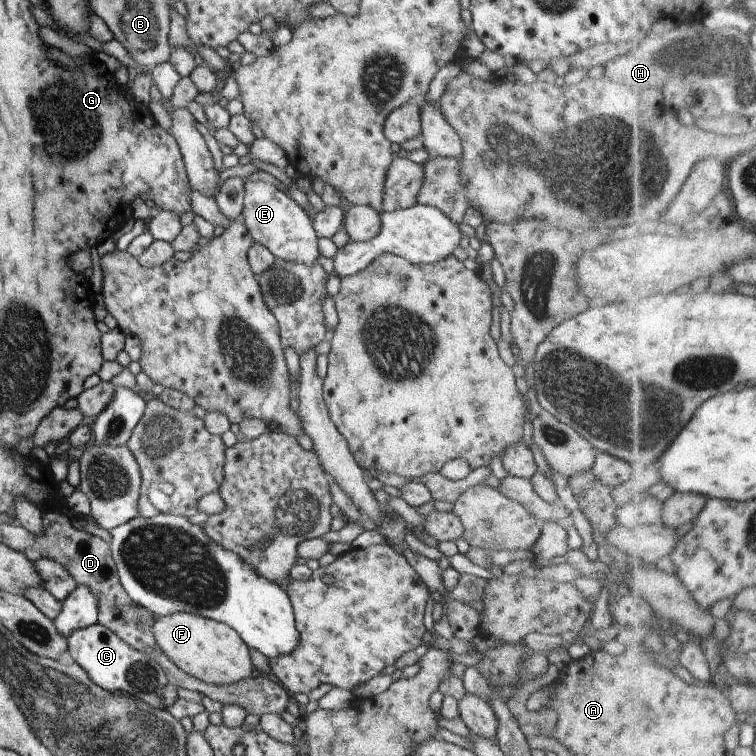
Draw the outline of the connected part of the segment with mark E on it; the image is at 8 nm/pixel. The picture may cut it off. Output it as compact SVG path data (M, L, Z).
M249 180L244 183L242 198L242 221L248 235L264 246L275 259L290 263L313 265L321 250L317 250L317 238L312 221L289 195L275 186L261 180Z

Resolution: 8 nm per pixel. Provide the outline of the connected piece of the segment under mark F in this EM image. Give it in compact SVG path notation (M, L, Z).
M174 612L155 617L152 633L162 656L201 682L218 687L231 685L253 676L256 671L249 657L249 647L226 624L199 615Z

